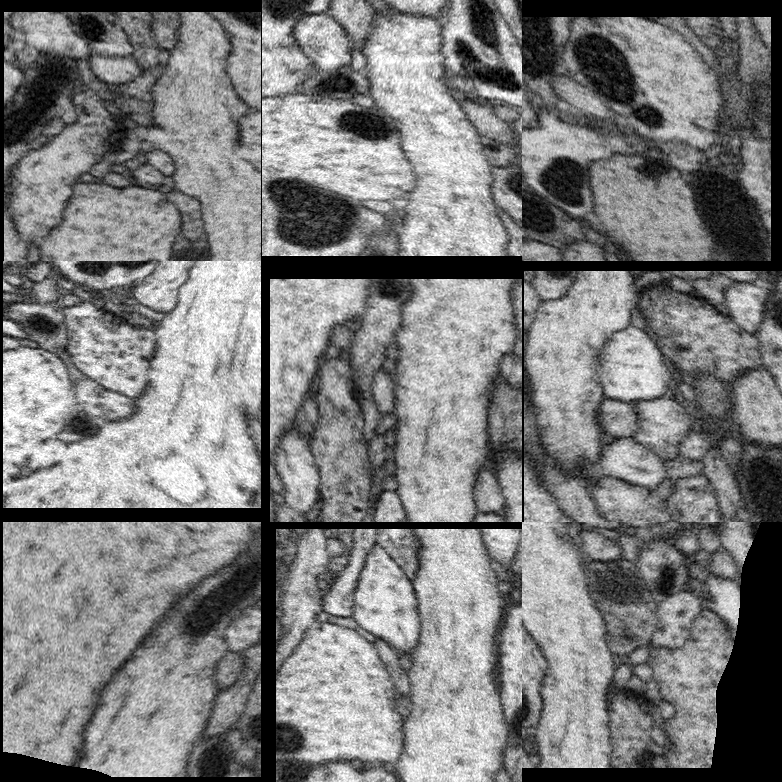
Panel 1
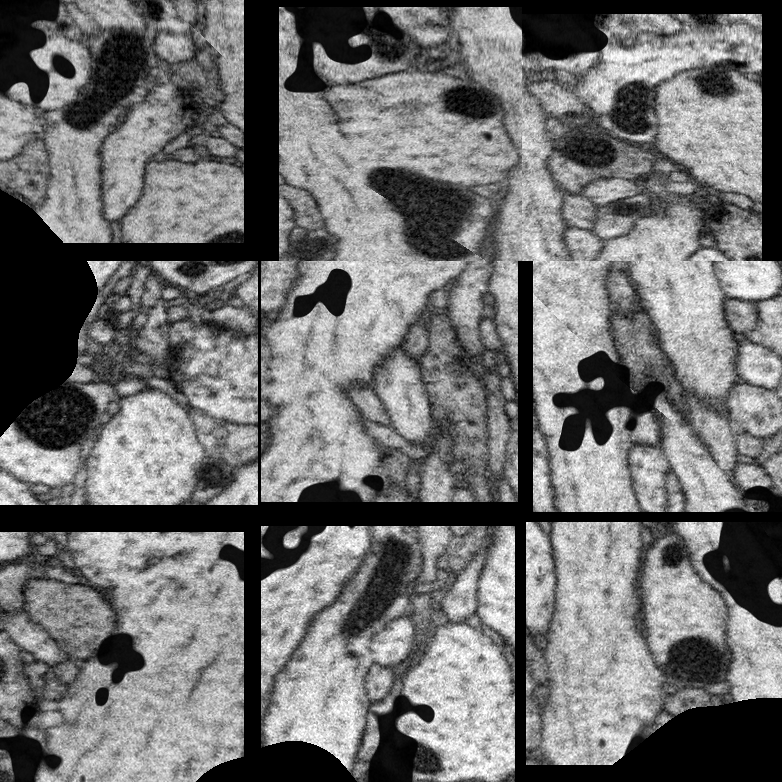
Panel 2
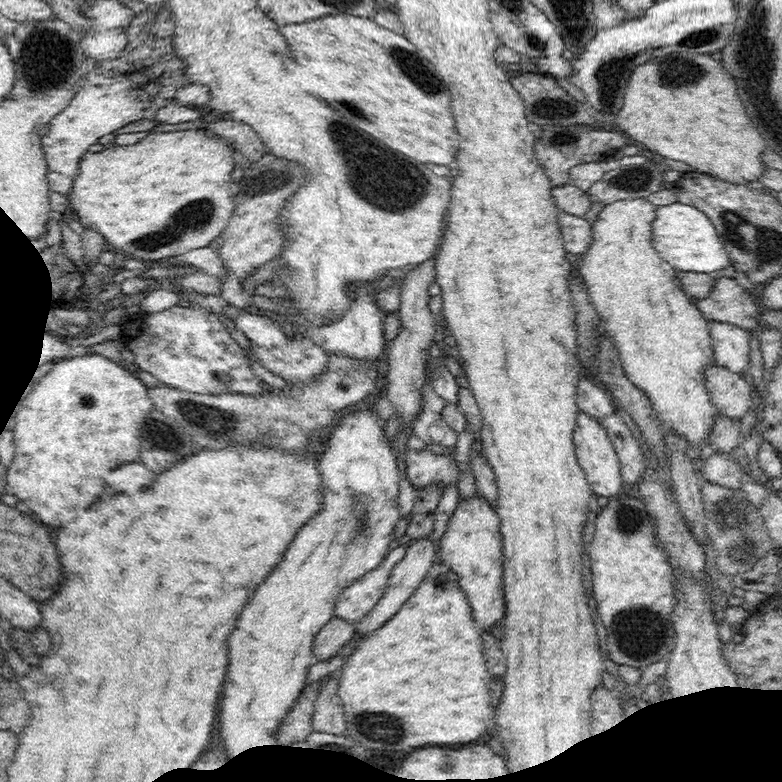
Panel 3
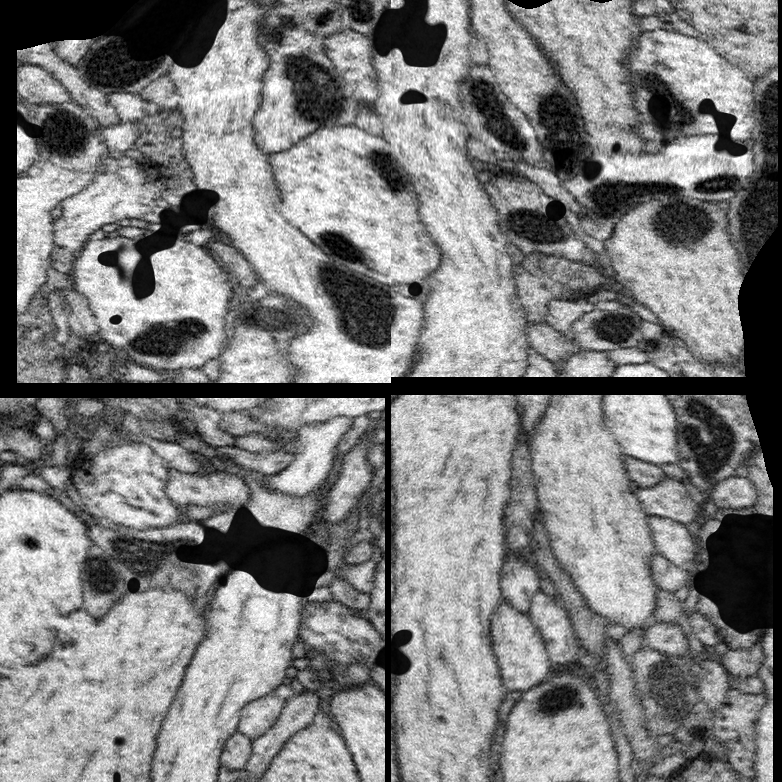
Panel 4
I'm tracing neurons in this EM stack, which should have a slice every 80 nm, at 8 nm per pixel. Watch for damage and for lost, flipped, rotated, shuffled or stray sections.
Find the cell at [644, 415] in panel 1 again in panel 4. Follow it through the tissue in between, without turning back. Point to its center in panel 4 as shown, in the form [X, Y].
[670, 501]

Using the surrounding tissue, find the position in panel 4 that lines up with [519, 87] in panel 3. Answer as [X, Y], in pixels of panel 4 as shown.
[493, 190]

